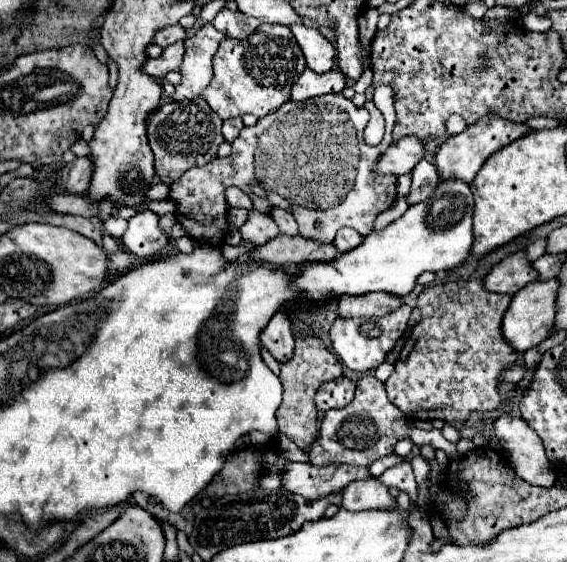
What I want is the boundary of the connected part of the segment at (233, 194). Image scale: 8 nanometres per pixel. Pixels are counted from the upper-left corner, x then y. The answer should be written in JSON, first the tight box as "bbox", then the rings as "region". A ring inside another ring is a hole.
{"bbox":[226,186,254,210],"region":[[[232,186],[232,188],[226,190],[226,200],[228,200],[228,204],[230,204],[232,208],[246,208],[246,210],[252,210],[252,208],[254,208],[250,196],[244,194],[244,192],[242,192],[240,188],[236,188],[236,186]]]}

